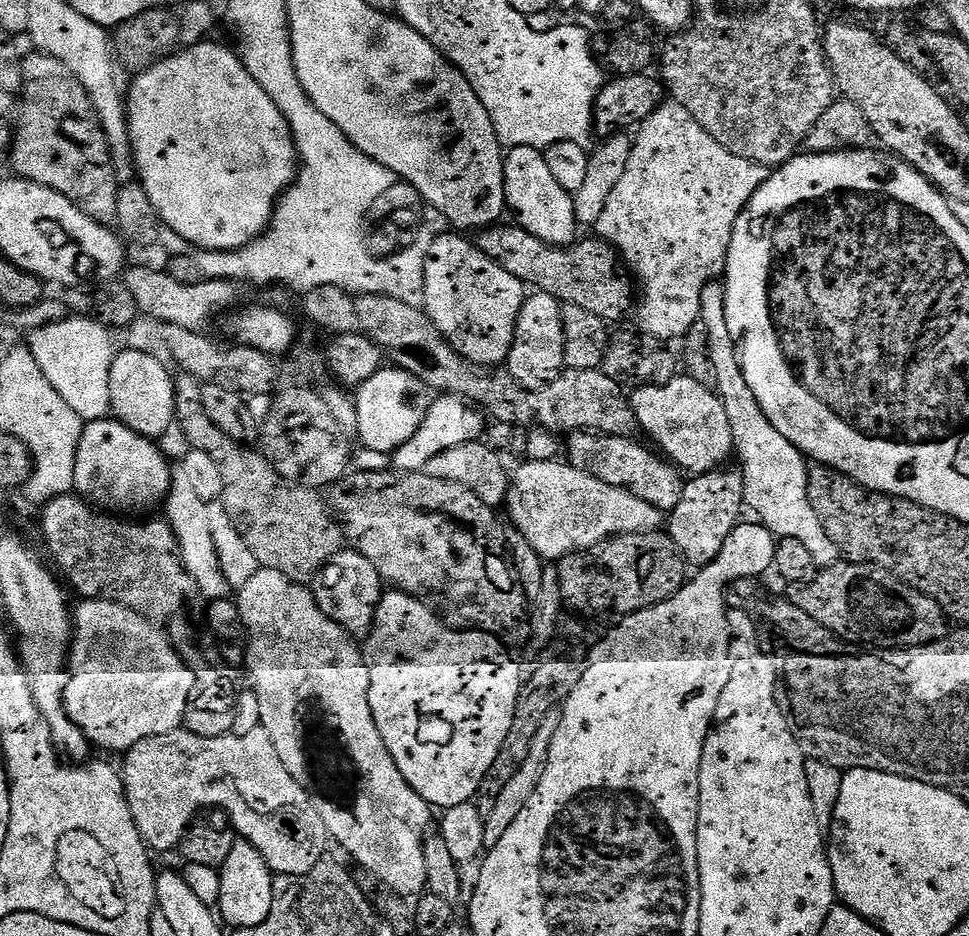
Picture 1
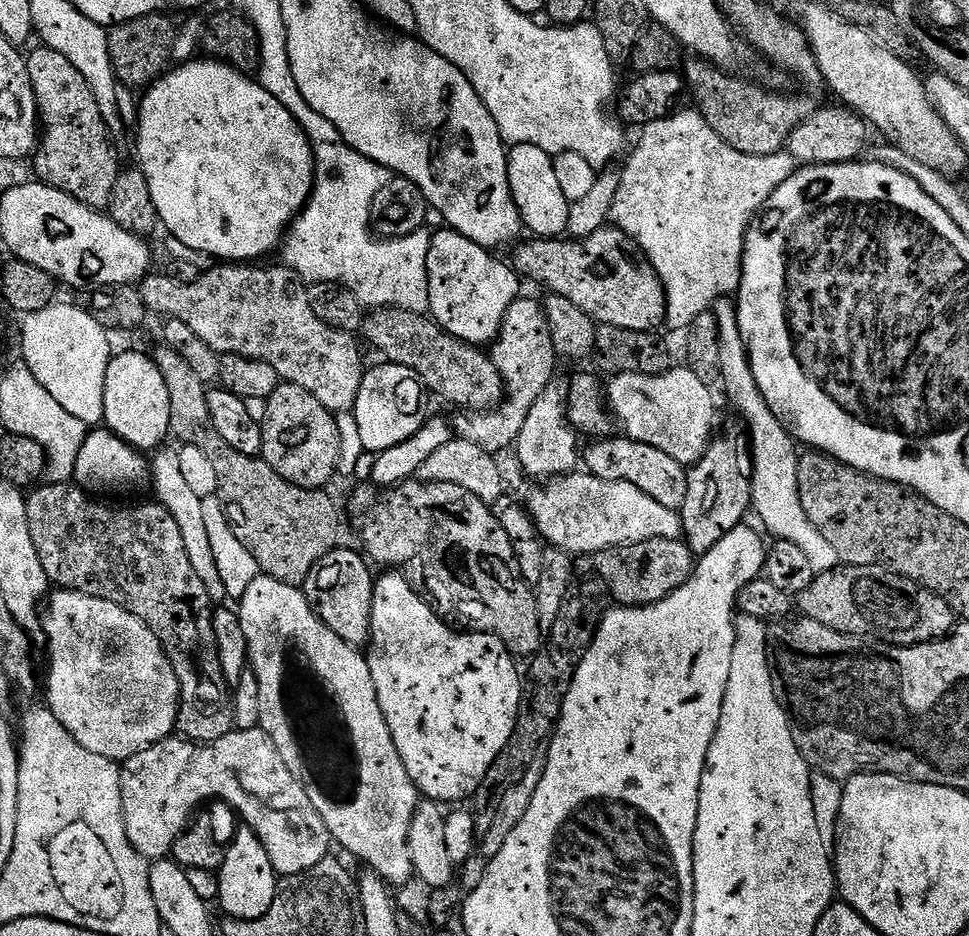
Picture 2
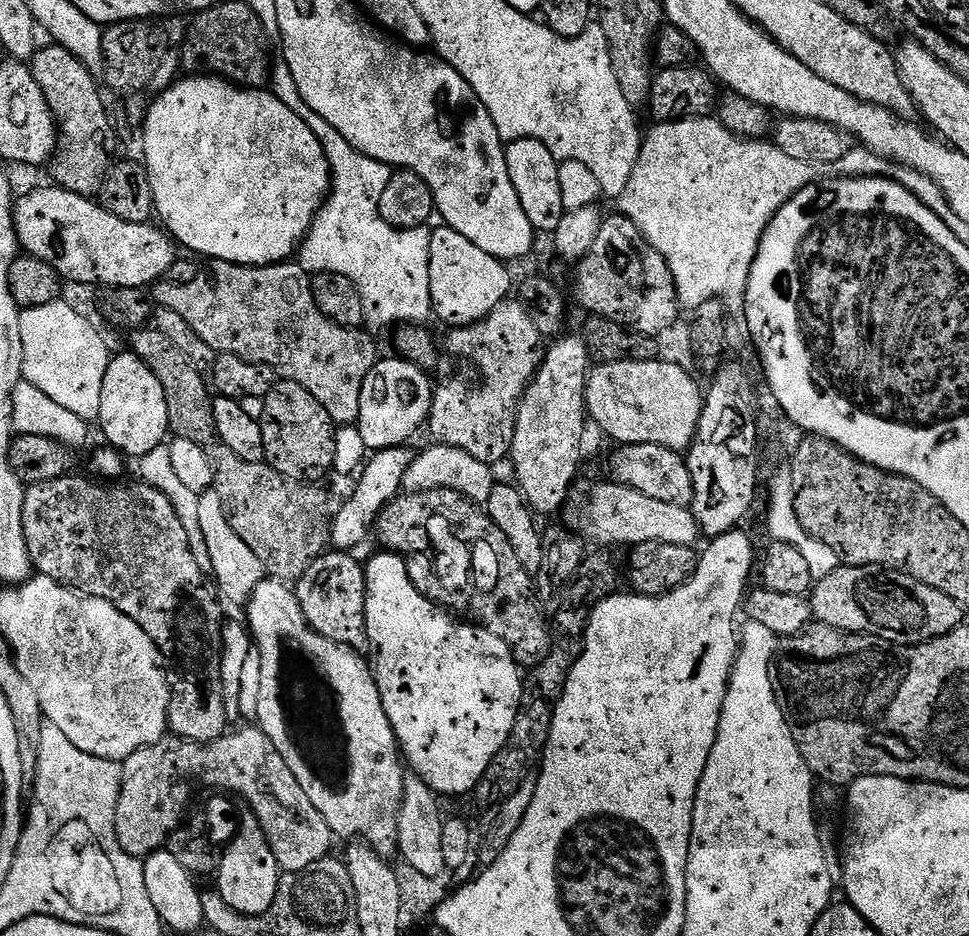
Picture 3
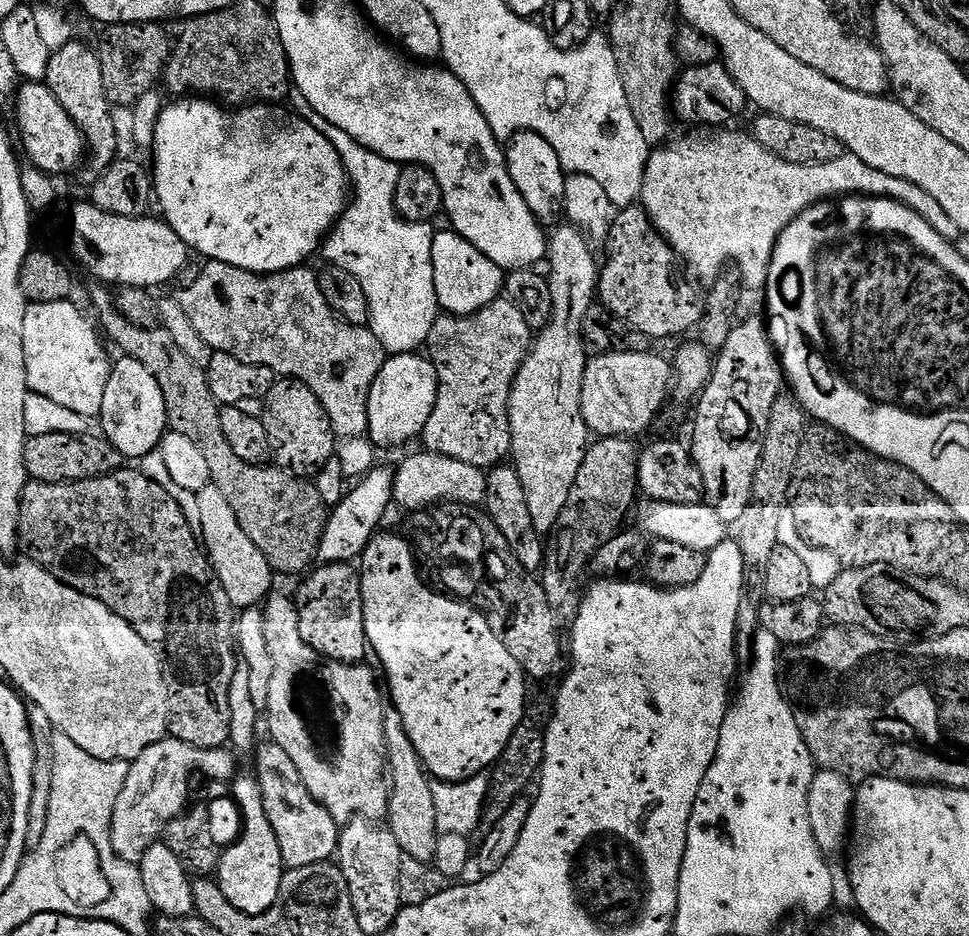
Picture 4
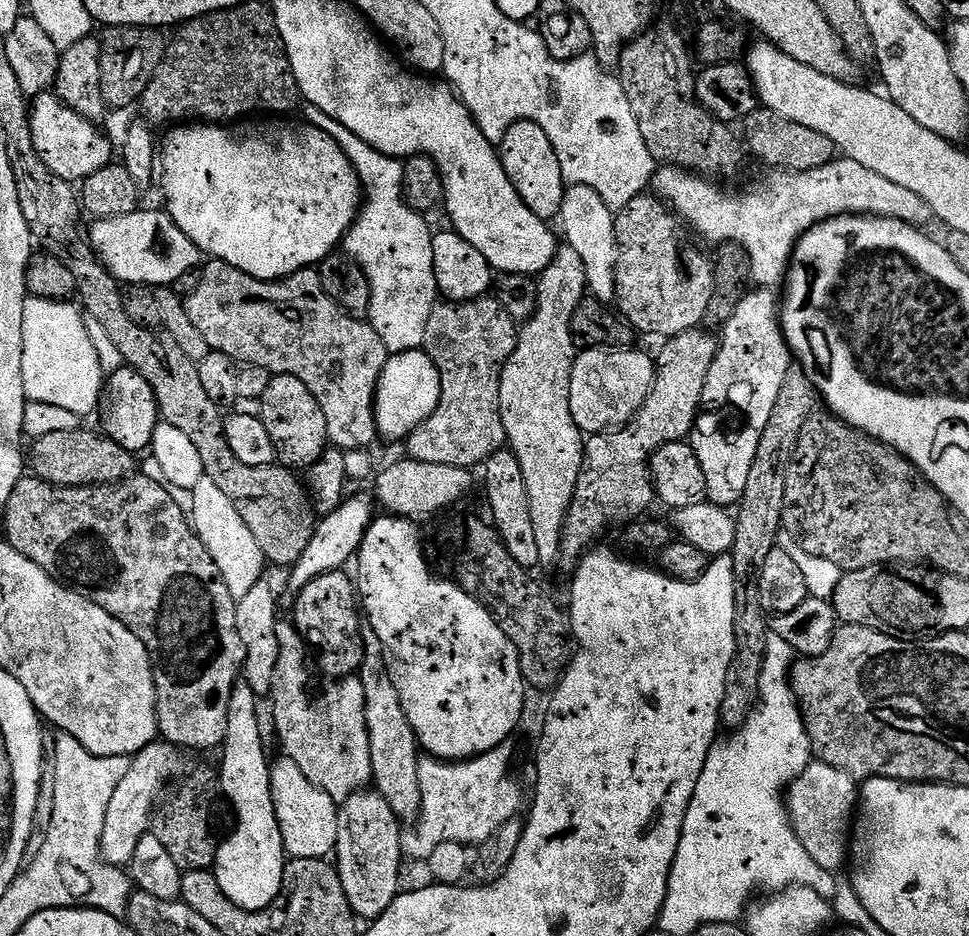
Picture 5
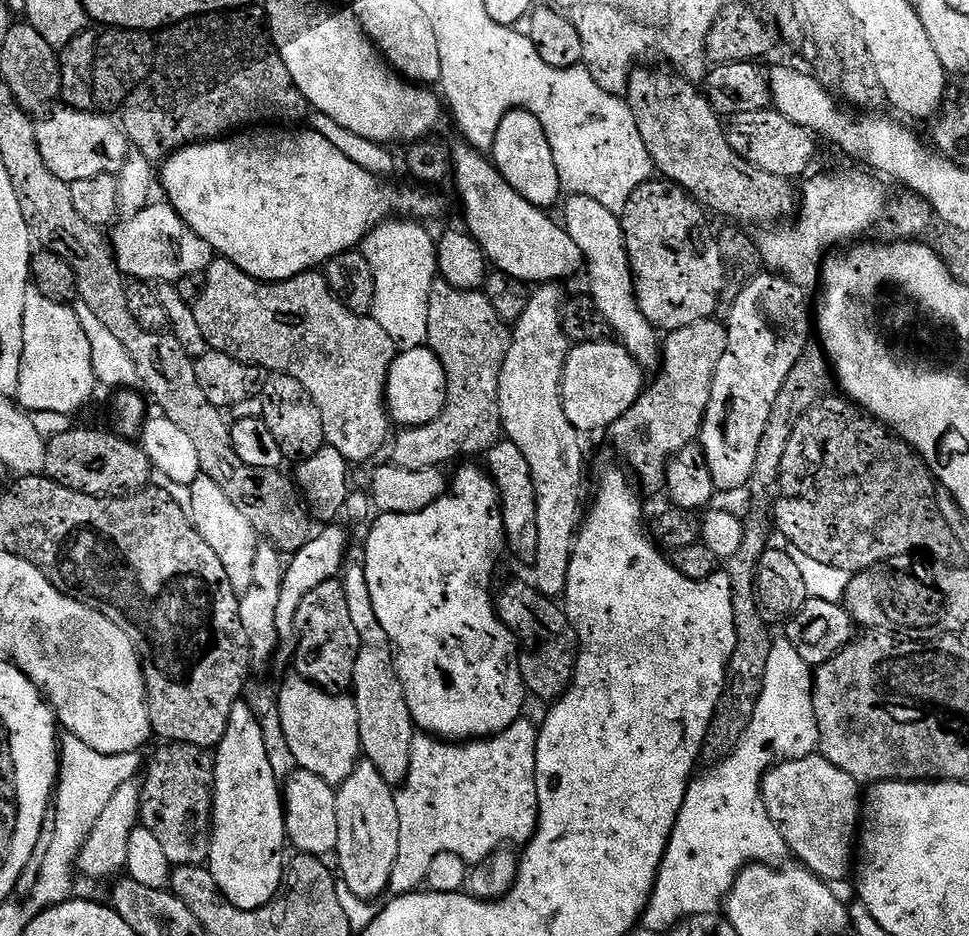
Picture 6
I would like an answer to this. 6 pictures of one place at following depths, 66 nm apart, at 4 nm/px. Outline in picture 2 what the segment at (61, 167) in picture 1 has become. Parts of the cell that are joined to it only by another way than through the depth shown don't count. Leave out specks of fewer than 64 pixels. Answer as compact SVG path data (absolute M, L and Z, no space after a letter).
M36 46L32 53L30 51L27 53L26 59L30 70L30 82L36 95L38 120L42 125L42 143L34 153L36 172L40 175L37 177L50 187L70 194L87 208L107 209L114 194L114 182L118 182L122 165L116 157L116 148L112 145L114 137L102 118L102 110L98 110L94 90L90 90L90 82L86 82L86 78L82 78L79 70L63 54L58 54L58 50Z

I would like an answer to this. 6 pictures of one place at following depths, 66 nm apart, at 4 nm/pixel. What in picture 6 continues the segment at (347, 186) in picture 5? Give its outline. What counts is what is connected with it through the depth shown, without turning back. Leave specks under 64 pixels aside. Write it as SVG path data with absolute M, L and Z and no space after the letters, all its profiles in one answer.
M264 126L259 130L244 130L239 134L218 140L209 140L202 144L187 144L185 148L177 148L174 155L163 161L158 172L158 180L159 183L160 180L164 183L164 192L168 195L165 196L167 203L172 205L173 210L182 218L182 222L186 222L186 226L190 226L190 230L194 230L194 234L198 234L198 238L202 238L202 242L206 242L212 247L213 253L217 257L234 262L234 266L238 266L238 270L250 274L255 280L269 282L289 280L303 272L319 269L338 254L353 251L357 246L363 245L372 229L383 224L385 220L389 219L390 214L395 213L392 212L395 208L400 211L397 213L401 217L411 218L417 222L428 222L431 216L438 215L444 208L443 202L432 193L435 191L425 190L420 186L402 189L400 197L396 200L394 189L383 188L380 185L383 183L375 174L358 166L358 162L350 162L350 158L346 158L346 154L342 154L342 150L338 150L338 146L334 146L334 142L330 142L330 138L312 131L308 126Z

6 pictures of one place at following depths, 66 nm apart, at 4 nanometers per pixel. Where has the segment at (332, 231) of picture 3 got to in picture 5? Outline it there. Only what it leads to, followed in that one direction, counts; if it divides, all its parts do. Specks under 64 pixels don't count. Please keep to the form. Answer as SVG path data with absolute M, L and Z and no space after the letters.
M311 106L305 107L303 119L309 124L318 126L350 158L354 170L360 179L362 189L362 207L356 213L356 220L352 223L352 229L344 236L343 251L349 260L353 260L366 274L370 282L370 310L366 317L372 329L380 335L384 345L388 347L389 353L414 352L423 349L424 335L426 334L426 322L430 322L430 314L438 302L438 289L436 286L436 275L434 274L434 228L427 224L421 213L415 212L404 200L404 160L382 154L374 150L358 134L350 134L346 126L334 122L322 110Z

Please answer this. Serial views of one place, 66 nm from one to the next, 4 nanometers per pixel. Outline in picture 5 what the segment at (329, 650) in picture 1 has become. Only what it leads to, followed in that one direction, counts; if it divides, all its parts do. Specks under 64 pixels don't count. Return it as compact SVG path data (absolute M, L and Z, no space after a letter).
M277 623L276 634L280 653L270 702L276 715L276 732L284 747L283 755L298 762L302 774L306 774L314 786L326 790L332 800L349 800L355 792L367 789L373 783L366 694L362 682L359 678L325 678L315 671L312 673L308 669L304 639L297 632L295 623Z

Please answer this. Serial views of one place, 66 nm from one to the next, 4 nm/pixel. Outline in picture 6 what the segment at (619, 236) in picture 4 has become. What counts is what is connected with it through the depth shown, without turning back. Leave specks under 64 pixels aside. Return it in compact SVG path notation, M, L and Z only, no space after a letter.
M653 178L630 194L630 202L619 217L636 283L636 301L647 320L667 334L699 320L713 319L716 307L722 304L726 273L705 209L684 189Z

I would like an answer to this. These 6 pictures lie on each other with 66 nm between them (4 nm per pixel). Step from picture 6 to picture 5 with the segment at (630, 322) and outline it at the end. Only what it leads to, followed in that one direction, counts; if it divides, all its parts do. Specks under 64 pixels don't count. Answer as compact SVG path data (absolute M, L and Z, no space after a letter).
M569 184L564 189L562 198L562 210L559 219L564 220L564 236L567 247L578 250L578 258L582 258L582 266L586 266L586 282L588 292L601 304L611 305L616 299L616 263L620 249L616 247L616 218L613 209L602 202L602 197L590 186L578 186Z

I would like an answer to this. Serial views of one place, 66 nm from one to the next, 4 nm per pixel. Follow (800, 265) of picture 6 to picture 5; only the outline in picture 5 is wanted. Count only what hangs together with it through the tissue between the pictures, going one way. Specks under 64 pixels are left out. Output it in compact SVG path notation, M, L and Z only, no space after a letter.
M847 158L805 172L772 170L767 174L740 193L727 192L695 171L660 166L651 187L701 241L709 240L712 246L739 244L750 258L751 283L761 288L775 289L785 279L797 240L824 220L835 216L885 216L915 224L921 230L934 220L930 206L918 194Z

